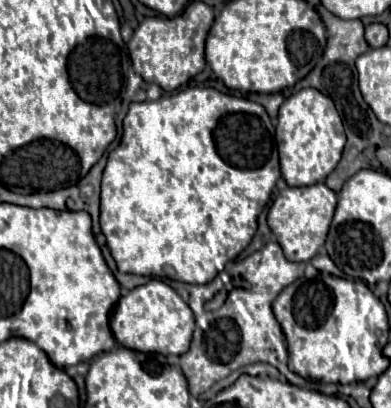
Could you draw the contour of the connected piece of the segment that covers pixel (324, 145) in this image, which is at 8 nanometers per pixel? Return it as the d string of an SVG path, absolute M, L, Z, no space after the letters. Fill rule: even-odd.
M304 88L292 94L278 114L276 146L280 154L282 176L288 186L310 186L324 180L340 162L346 136L334 102L316 88Z

